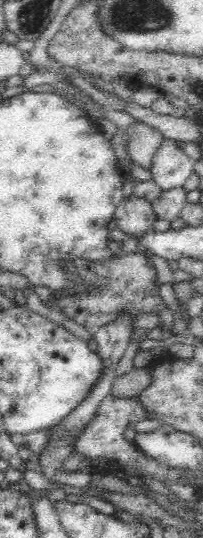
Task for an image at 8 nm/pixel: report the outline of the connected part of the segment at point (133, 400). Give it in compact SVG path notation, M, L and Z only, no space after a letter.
M107 392L101 398L96 412L97 420L93 421L93 424L89 425L77 440L76 449L79 450L79 452L85 454L87 457L109 455L113 457L113 461L119 460L119 462L131 464L131 466L135 468L135 471L141 467L143 473L147 473L147 475L151 475L151 477L155 477L155 479L159 479L159 477L168 477L173 481L177 481L178 475L176 475L176 471L166 471L165 467L158 465L153 459L143 457L134 444L128 443L123 438L122 433L129 423L134 424L136 421L141 421L143 419L155 420L157 418L157 412L147 408L144 401L141 400L140 395L117 396L117 394L113 392Z

